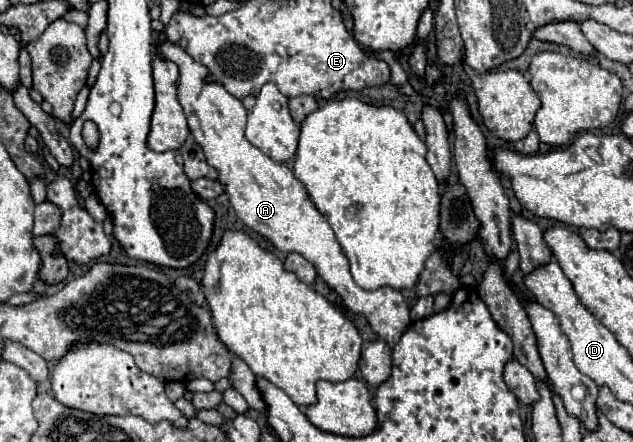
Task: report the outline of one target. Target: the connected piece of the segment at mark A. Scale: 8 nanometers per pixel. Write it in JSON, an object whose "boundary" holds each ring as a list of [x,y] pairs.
{"boundary":[[[156,37],[154,45],[160,57],[168,57],[168,61],[178,65],[178,101],[188,119],[190,133],[204,149],[208,165],[220,173],[220,183],[224,185],[238,219],[252,231],[272,241],[278,251],[300,253],[306,257],[316,267],[318,275],[344,299],[352,313],[362,313],[370,327],[388,345],[396,345],[404,335],[404,329],[410,325],[410,307],[404,299],[403,290],[380,287],[378,291],[366,291],[358,287],[350,275],[348,261],[342,259],[342,249],[334,237],[334,231],[330,229],[326,217],[320,215],[310,201],[304,185],[284,163],[272,161],[244,137],[246,109],[242,101],[232,97],[218,81],[210,81],[208,69],[194,61],[178,45],[172,45],[168,39],[160,37]]]}

